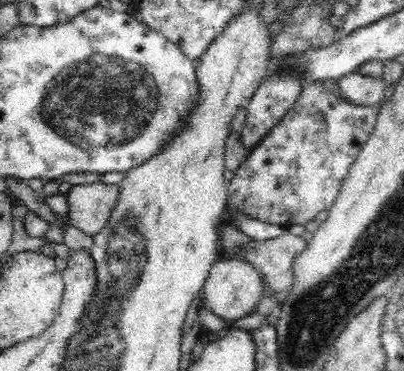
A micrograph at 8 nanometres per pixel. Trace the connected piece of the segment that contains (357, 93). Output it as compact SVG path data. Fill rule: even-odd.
M359 71L339 79L340 95L354 105L380 106L388 89L382 77L370 77Z

